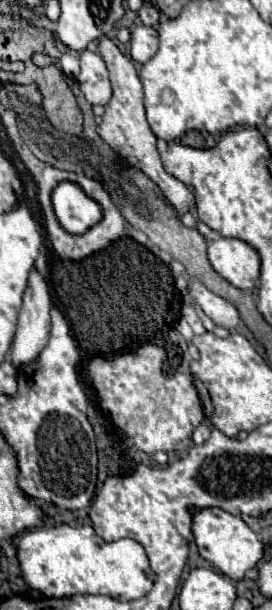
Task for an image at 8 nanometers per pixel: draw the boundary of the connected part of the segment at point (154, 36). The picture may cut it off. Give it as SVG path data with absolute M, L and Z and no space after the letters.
M138 26L132 30L132 58L140 64L148 62L158 52L158 32L150 26Z

